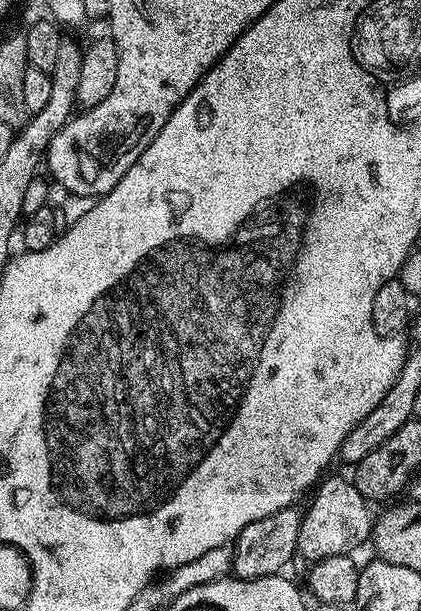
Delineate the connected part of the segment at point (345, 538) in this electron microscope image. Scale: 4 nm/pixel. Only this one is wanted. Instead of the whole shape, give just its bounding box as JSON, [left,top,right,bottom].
[297,477,373,564]

